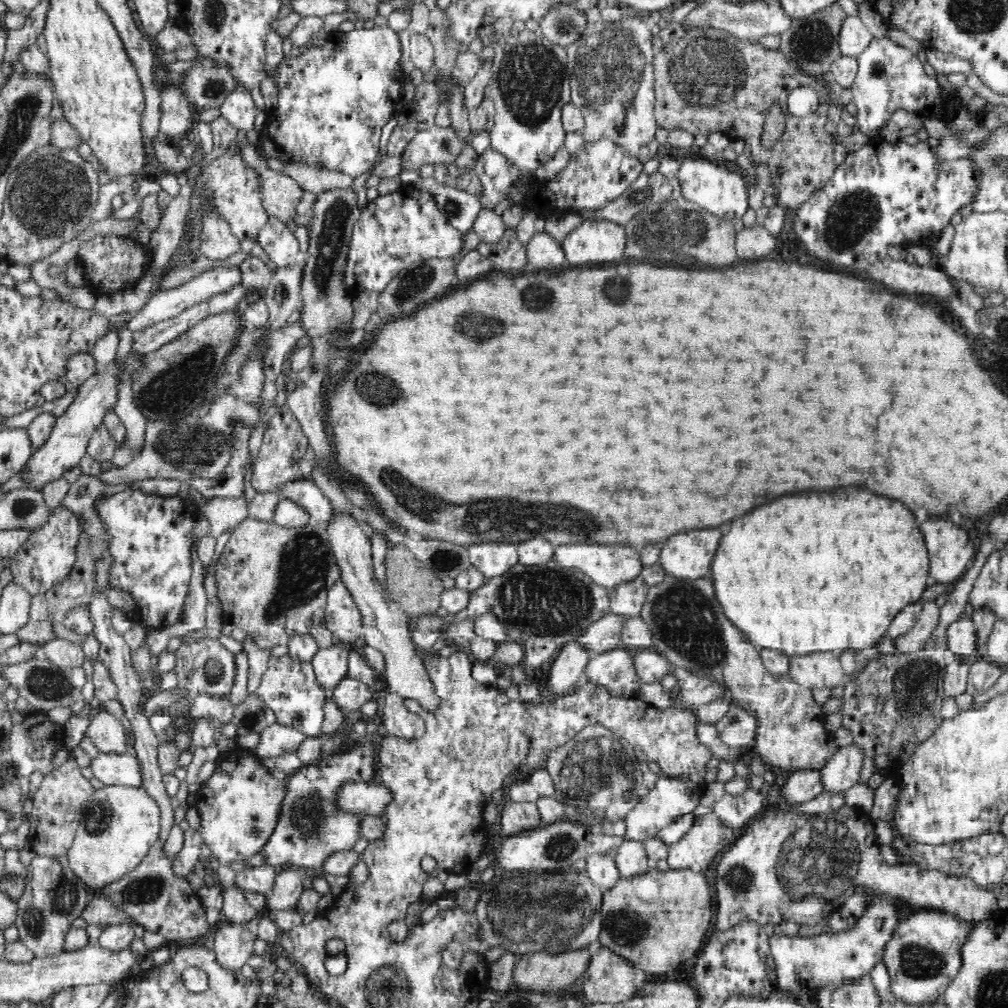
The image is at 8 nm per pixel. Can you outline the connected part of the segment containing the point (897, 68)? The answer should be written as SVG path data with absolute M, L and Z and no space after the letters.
M888 36L880 40L873 38L870 45L857 56L857 60L860 66L858 76L849 91L858 109L856 117L860 132L867 139L880 137L880 128L884 126L884 122L891 120L892 114L898 109L916 111L923 116L936 117L949 123L963 108L968 115L974 117L977 128L982 125L981 112L971 112L968 106L961 106L956 99L942 96L937 78L928 76L916 55L892 42Z

